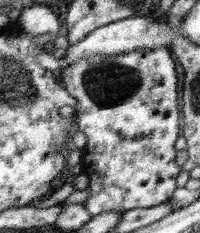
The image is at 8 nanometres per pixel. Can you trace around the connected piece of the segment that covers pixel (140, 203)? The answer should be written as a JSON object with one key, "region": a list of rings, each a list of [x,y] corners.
{"region":[[[159,47],[158,49],[149,49],[148,51],[135,51],[133,53],[123,53],[121,55],[109,55],[109,56],[93,56],[83,57],[81,61],[75,61],[72,65],[66,65],[61,73],[60,77],[63,81],[63,86],[66,87],[68,93],[75,97],[79,101],[79,110],[75,110],[77,116],[77,124],[79,124],[79,130],[83,131],[87,137],[87,143],[82,148],[82,166],[83,173],[89,176],[89,185],[87,189],[89,194],[87,200],[83,203],[87,211],[95,217],[99,213],[105,213],[107,211],[129,211],[129,209],[137,209],[155,207],[165,203],[167,199],[171,199],[174,195],[175,187],[177,187],[177,175],[182,171],[182,167],[179,167],[175,163],[175,141],[181,133],[179,129],[179,91],[177,91],[177,71],[175,71],[175,61],[173,61],[173,55],[170,53],[169,48]]]}

